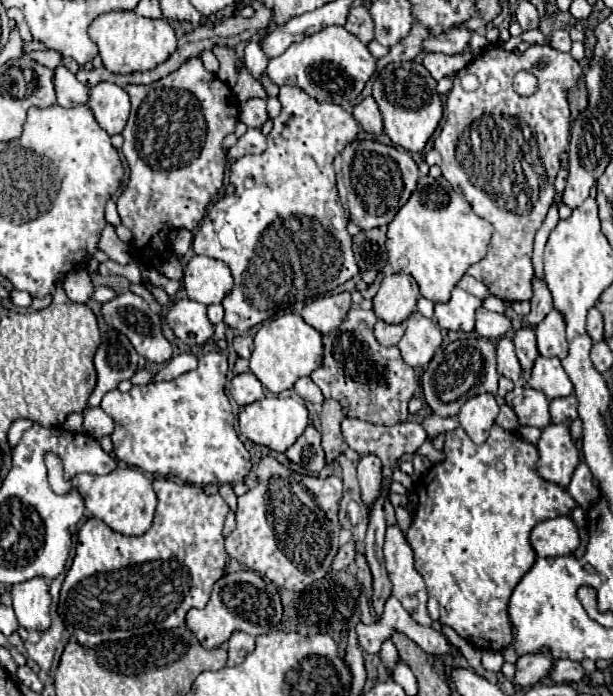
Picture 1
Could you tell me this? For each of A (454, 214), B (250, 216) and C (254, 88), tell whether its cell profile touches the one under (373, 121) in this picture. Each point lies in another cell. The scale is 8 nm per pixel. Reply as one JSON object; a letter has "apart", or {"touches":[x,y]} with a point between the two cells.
{"A":"apart","B":{"touches":[353,116]},"C":"apart"}

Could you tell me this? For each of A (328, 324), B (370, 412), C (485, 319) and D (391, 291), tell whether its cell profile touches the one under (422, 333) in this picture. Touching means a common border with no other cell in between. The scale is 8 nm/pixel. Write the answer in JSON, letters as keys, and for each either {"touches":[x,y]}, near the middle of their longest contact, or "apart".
{"A":"apart","B":{"touches":[404,360]},"C":"apart","D":{"touches":[409,316]}}

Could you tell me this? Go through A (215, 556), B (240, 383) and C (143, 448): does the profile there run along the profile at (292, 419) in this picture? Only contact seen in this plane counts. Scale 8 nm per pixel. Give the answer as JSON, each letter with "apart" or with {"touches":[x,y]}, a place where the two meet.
{"A":"apart","B":{"touches":[251,402]},"C":{"touches":[236,424]}}

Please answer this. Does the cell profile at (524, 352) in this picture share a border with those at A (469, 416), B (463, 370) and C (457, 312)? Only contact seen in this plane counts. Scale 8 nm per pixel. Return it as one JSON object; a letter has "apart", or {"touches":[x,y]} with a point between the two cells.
{"A":"apart","B":"apart","C":"apart"}

